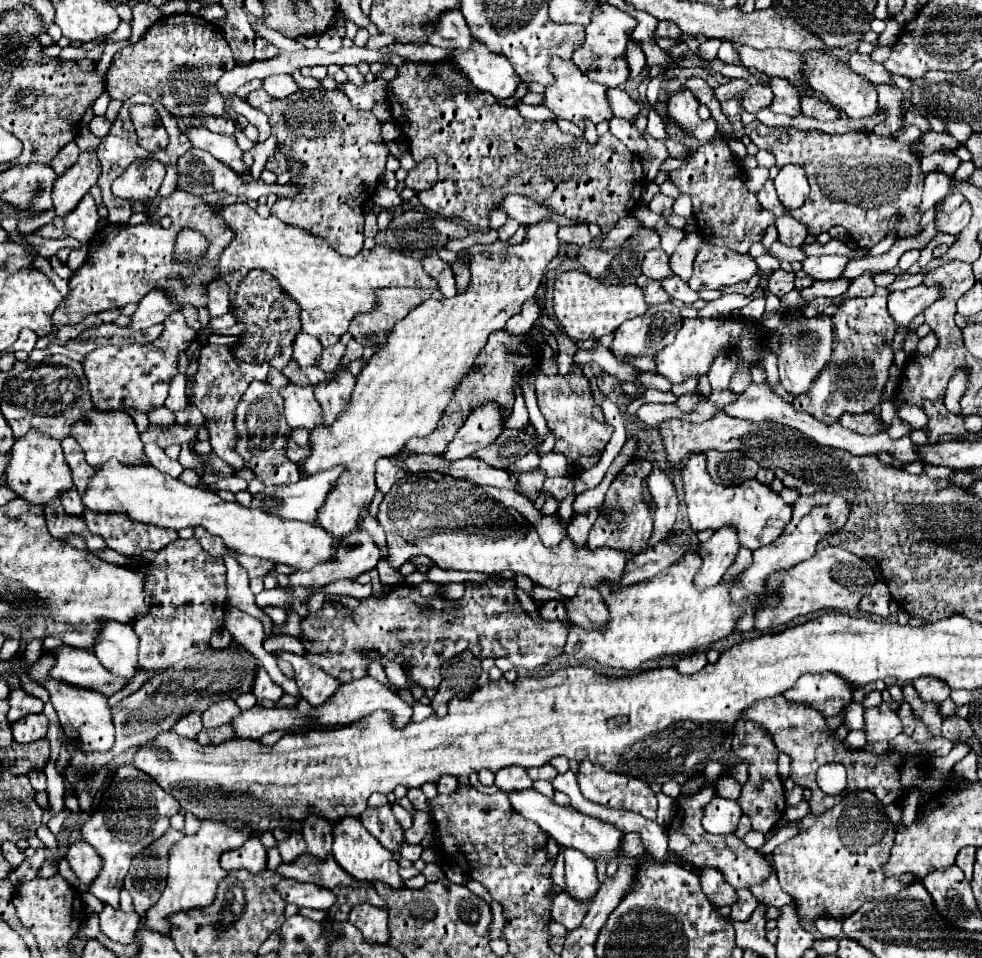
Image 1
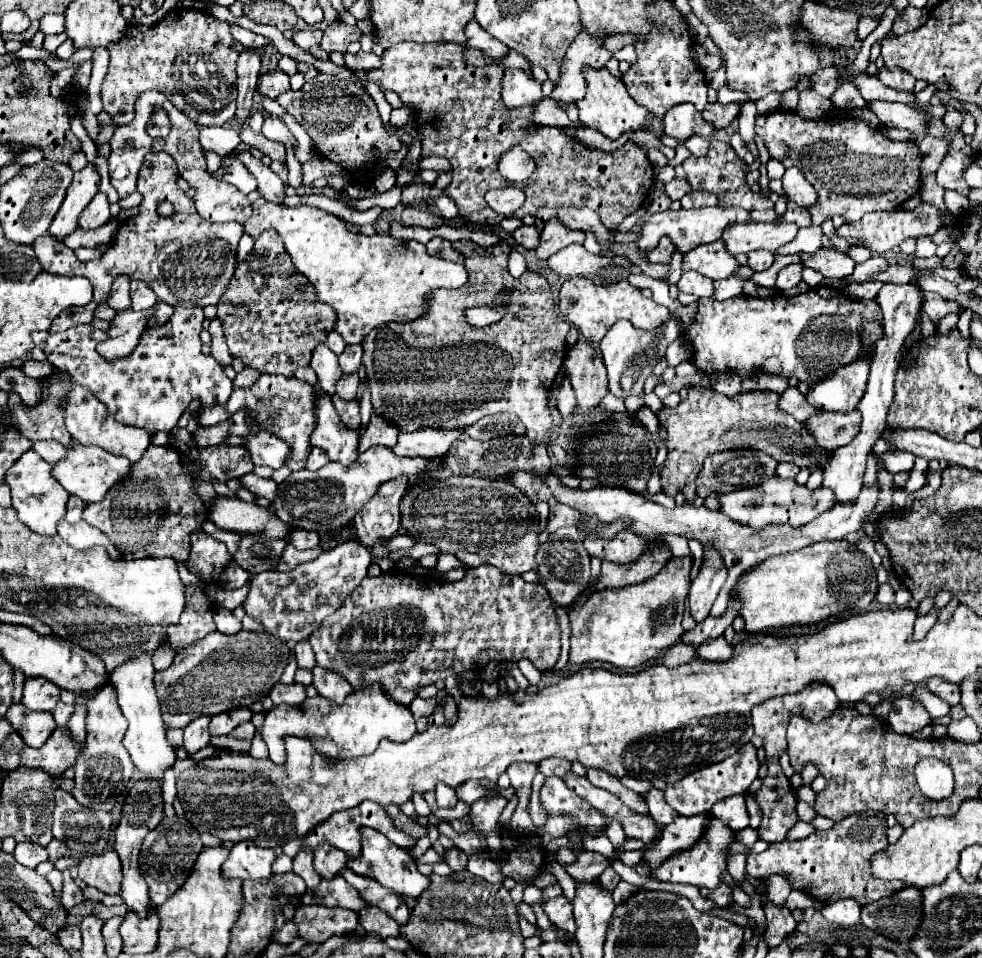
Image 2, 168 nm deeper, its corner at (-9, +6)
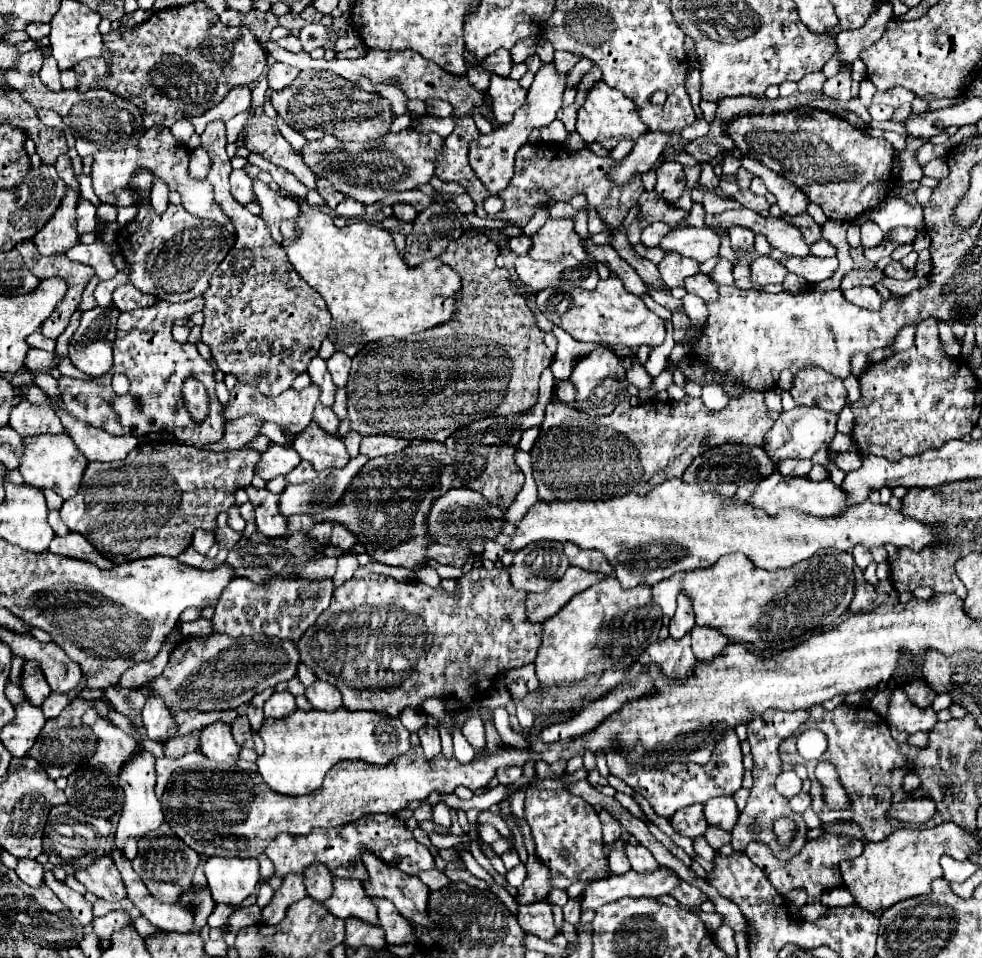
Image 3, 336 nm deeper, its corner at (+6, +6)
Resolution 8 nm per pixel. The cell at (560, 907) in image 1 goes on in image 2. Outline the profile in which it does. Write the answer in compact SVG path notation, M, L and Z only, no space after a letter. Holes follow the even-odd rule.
M565 895L549 899L543 905L543 911L551 919L551 923L555 923L557 927L561 927L569 933L575 933L575 919L573 919L573 913L571 913L571 901Z

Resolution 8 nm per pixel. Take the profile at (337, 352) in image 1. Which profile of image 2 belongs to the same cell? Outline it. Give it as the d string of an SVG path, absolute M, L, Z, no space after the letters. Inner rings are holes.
M347 345L345 351L339 355L339 365L343 373L355 373L361 365L361 359L363 359L361 345Z

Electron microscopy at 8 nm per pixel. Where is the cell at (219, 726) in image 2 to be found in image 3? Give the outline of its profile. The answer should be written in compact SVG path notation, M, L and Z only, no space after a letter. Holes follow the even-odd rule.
M212 723L200 731L200 751L218 763L230 763L242 751L242 747L234 741L228 723Z

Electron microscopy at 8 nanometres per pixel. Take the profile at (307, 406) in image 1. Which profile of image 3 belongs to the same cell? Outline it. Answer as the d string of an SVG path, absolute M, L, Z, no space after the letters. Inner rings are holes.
M308 425L308 429L294 439L294 449L302 459L310 461L318 473L328 467L340 469L350 461L346 445L338 437L324 433L318 425Z

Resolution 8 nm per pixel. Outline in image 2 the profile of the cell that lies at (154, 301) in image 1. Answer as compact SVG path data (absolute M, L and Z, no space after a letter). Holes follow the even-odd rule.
M155 307L147 311L127 309L123 313L117 313L115 319L111 321L113 325L109 329L109 341L99 345L99 353L109 361L127 357L135 349L143 329L147 329L147 323L153 315L155 315Z

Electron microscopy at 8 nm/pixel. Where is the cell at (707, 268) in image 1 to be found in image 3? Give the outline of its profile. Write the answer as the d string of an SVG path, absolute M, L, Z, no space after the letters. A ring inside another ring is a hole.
M666 253L666 257L658 263L658 271L660 271L664 283L672 289L674 287L684 287L686 277L690 277L694 273L700 273L696 261L680 257L676 253Z

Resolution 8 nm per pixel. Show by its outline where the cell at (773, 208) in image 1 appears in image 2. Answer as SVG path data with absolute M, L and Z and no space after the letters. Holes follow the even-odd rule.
M785 197L785 201L787 201L787 211L785 211L783 219L791 221L791 223L797 223L799 227L809 227L809 225L811 225L809 213L807 213L805 209L799 209L799 207L795 205L795 201L789 201L789 197Z

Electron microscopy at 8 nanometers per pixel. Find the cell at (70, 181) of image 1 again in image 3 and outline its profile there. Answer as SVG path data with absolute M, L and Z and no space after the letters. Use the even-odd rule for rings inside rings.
M68 189L64 203L58 207L54 217L32 239L42 255L62 255L78 243L80 235L76 233L76 205L78 193L74 189Z

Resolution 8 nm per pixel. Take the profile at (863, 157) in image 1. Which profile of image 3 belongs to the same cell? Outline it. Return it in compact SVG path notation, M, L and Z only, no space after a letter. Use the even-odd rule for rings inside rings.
M806 105L806 107L768 113L768 115L736 117L726 125L726 133L742 155L754 157L768 169L780 173L782 177L788 177L796 187L800 187L806 193L806 197L812 203L820 205L830 219L852 221L860 217L862 213L870 211L876 203L880 203L888 195L894 181L892 177L894 147L886 139L864 135L848 121L834 117L830 113L824 113L816 107Z

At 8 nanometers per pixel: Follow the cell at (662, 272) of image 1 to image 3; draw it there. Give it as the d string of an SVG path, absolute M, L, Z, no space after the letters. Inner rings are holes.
M652 223L642 231L642 243L648 247L656 247L658 241L670 231L670 225L666 223Z

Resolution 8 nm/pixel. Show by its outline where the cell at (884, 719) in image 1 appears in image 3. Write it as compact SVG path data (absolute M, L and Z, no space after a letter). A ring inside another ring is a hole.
M896 689L890 697L890 709L886 721L900 731L916 733L916 731L932 731L934 725L938 723L938 717L932 707L918 709L908 701L908 697L900 689Z

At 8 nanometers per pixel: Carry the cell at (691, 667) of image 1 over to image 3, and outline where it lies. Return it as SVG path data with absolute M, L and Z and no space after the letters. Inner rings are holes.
M694 627L690 635L692 635L694 655L696 655L696 659L700 663L712 661L728 645L728 639L720 631L716 631L712 627Z

